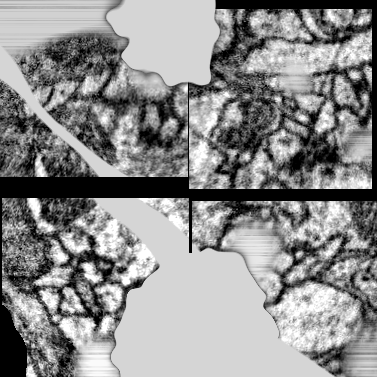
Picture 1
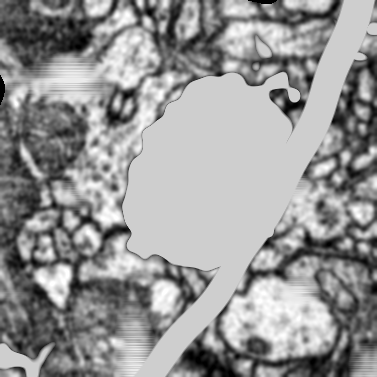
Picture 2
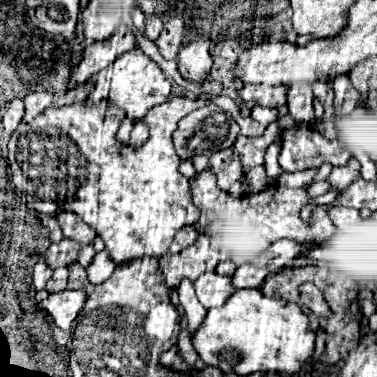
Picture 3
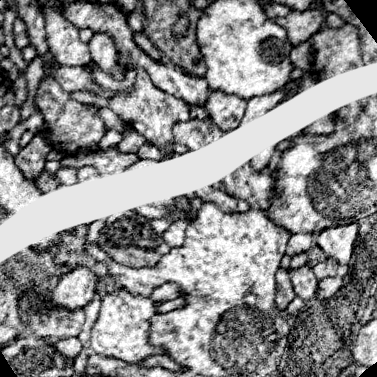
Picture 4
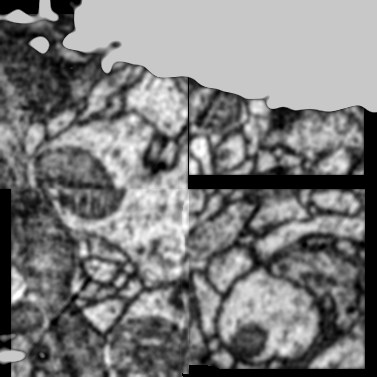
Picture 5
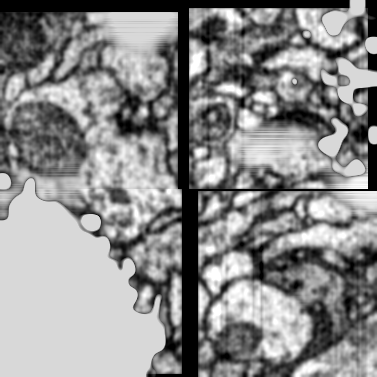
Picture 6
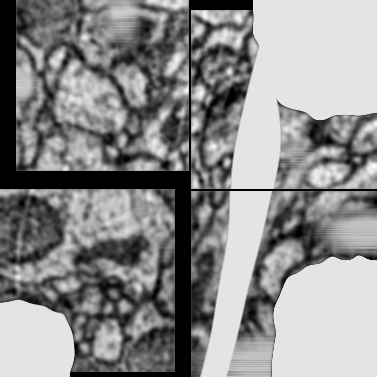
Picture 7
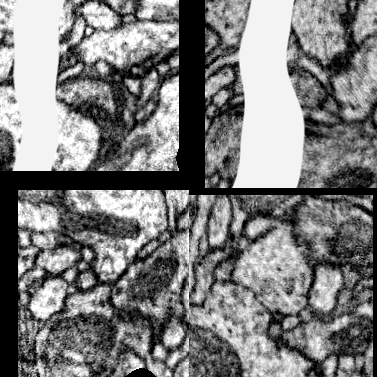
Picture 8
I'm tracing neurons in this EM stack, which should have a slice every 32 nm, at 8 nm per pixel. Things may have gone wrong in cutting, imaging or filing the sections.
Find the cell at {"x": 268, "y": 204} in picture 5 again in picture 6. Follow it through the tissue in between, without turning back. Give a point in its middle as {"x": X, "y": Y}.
{"x": 287, "y": 222}

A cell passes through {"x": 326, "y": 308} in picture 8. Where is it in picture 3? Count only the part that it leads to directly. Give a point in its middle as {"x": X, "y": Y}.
{"x": 196, "y": 65}

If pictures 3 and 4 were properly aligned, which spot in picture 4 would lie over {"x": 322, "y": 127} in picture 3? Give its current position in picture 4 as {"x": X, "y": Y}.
{"x": 39, "y": 123}

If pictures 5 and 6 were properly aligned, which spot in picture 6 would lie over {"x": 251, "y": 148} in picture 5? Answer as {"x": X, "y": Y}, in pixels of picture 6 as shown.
{"x": 234, "y": 163}

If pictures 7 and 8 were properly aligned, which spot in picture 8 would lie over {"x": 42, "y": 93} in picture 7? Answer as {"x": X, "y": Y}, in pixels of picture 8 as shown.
{"x": 231, "y": 249}

